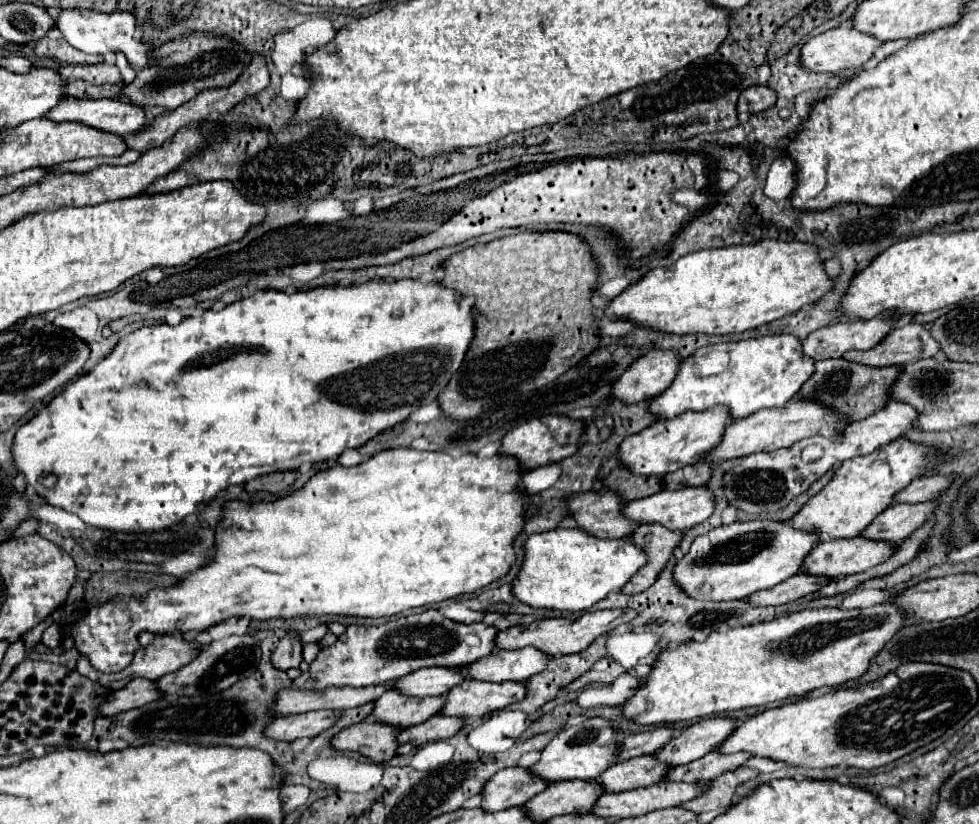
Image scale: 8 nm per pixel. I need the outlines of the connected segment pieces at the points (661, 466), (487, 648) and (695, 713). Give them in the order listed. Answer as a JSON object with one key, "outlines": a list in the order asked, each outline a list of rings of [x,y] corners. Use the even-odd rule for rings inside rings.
{"outlines":[[[[716,406],[708,412],[686,412],[684,416],[676,416],[676,420],[658,420],[640,434],[626,436],[616,450],[616,456],[620,466],[636,476],[664,476],[700,462],[708,450],[718,446],[728,422],[730,418],[724,406]]],[[[438,610],[400,616],[378,626],[348,626],[332,646],[322,648],[310,670],[292,680],[298,690],[322,690],[332,686],[376,686],[404,676],[416,668],[458,668],[472,660],[492,654],[496,628],[484,622],[458,624],[442,616]]],[[[878,604],[878,606],[870,606],[870,608],[858,608],[858,610],[840,610],[840,608],[820,608],[820,610],[800,610],[794,614],[786,614],[780,618],[774,618],[770,622],[760,622],[760,624],[752,624],[752,626],[742,626],[742,628],[732,628],[728,632],[710,632],[706,636],[706,640],[702,642],[682,642],[678,646],[668,646],[662,648],[658,658],[652,664],[652,670],[646,678],[640,680],[638,690],[634,692],[634,696],[630,696],[628,700],[624,700],[624,704],[620,706],[620,714],[626,720],[632,720],[640,726],[650,726],[650,724],[676,724],[676,722],[688,722],[688,720],[696,720],[696,718],[708,718],[720,712],[732,712],[732,710],[740,710],[740,708],[748,708],[748,706],[762,706],[762,704],[770,704],[770,702],[780,702],[786,698],[794,698],[794,696],[804,696],[816,688],[822,686],[840,686],[848,680],[856,680],[860,678],[866,670],[870,660],[876,656],[876,652],[880,652],[880,648],[884,648],[884,644],[902,628],[904,618],[900,614],[900,610],[894,604]]]]}

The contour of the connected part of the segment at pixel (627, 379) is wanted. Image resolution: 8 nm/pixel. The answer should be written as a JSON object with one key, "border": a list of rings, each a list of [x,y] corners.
{"border":[[[648,352],[634,360],[634,364],[612,386],[610,400],[618,400],[624,406],[650,400],[672,384],[680,356],[676,352]]]}

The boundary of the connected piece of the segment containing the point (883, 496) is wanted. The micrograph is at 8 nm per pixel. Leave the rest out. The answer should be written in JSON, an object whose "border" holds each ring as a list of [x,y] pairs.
{"border":[[[898,438],[872,454],[846,460],[840,464],[834,478],[814,498],[810,498],[796,516],[790,518],[790,524],[796,530],[814,532],[820,542],[858,536],[884,508],[892,504],[892,496],[898,490],[924,474],[924,466],[936,462],[936,456],[938,454],[922,444]]]}

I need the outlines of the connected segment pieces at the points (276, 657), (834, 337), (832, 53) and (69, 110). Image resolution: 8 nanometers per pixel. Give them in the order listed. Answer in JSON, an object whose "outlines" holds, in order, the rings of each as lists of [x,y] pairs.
{"outlines":[[[[286,634],[284,638],[280,638],[278,648],[272,652],[272,666],[276,670],[288,670],[288,668],[298,668],[298,664],[302,662],[302,642],[300,638],[292,638],[290,634]]],[[[876,316],[866,322],[834,322],[802,340],[802,350],[812,360],[840,358],[848,350],[870,350],[892,328],[898,316]]],[[[842,24],[838,28],[826,30],[814,38],[810,38],[802,48],[800,48],[800,64],[804,68],[808,68],[810,72],[838,72],[842,68],[862,68],[874,54],[874,50],[880,46],[882,42],[862,34],[854,28],[850,28],[848,24]]],[[[66,96],[48,110],[48,120],[56,122],[84,122],[102,132],[112,132],[118,136],[128,136],[146,126],[144,108],[136,104],[124,104],[120,100],[86,100]]]]}

